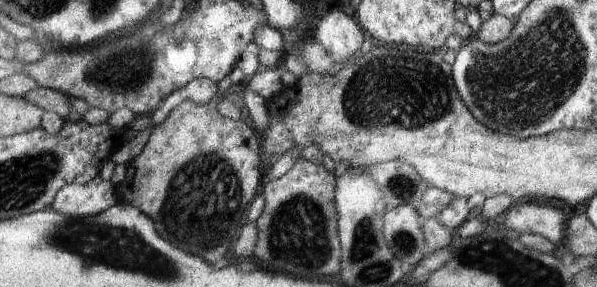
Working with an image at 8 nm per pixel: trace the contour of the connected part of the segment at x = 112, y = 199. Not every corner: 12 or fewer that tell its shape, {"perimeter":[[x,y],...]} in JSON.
{"perimeter":[[110,180],[63,185],[51,209],[97,216],[118,203]]}

